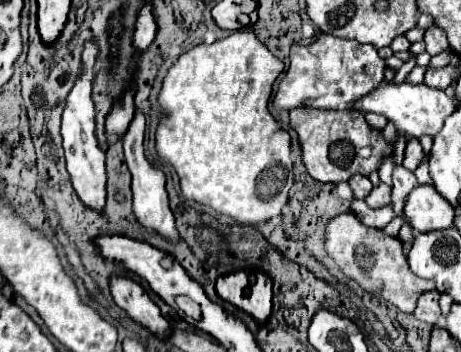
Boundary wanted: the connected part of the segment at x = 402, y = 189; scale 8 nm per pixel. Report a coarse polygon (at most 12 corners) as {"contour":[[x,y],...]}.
{"contour":[[404,166],[392,172],[394,217],[403,215],[406,197],[418,184]]}

